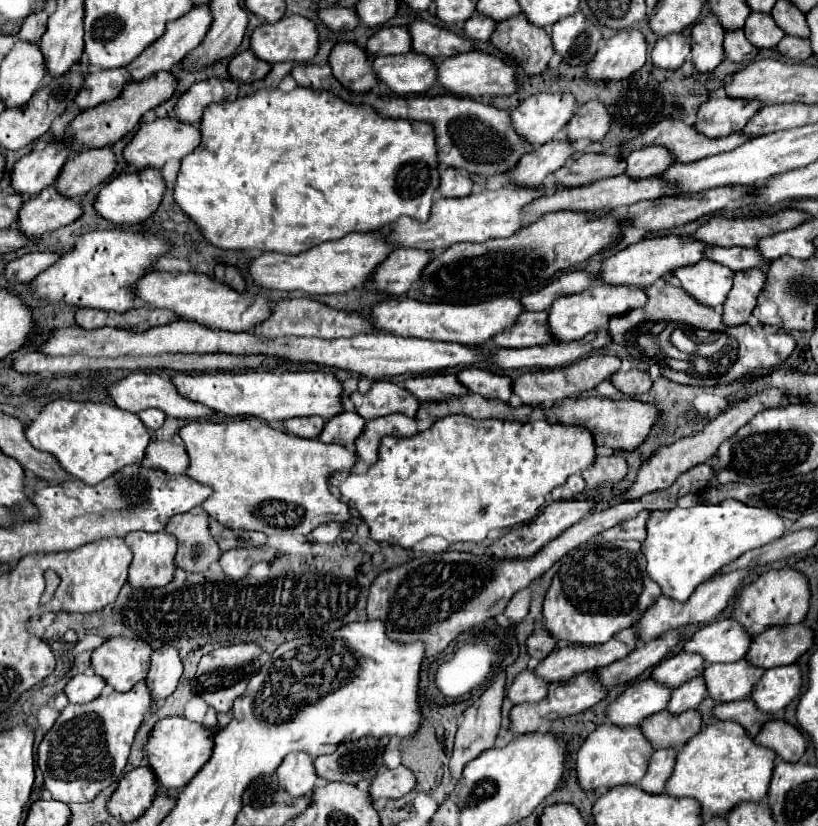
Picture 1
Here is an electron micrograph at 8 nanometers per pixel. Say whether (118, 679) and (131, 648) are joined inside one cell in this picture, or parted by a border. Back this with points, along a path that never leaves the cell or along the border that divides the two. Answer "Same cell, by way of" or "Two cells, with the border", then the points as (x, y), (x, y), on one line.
Same cell, by way of (120, 663)

